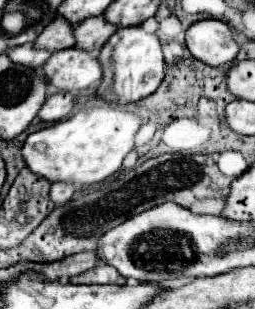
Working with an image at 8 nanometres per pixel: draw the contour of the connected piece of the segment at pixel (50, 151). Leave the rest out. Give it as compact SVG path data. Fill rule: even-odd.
M103 105L81 109L65 121L57 121L45 129L31 133L23 145L25 165L49 183L93 185L121 169L125 155L133 149L135 133L141 119L135 113L127 113L121 107Z

